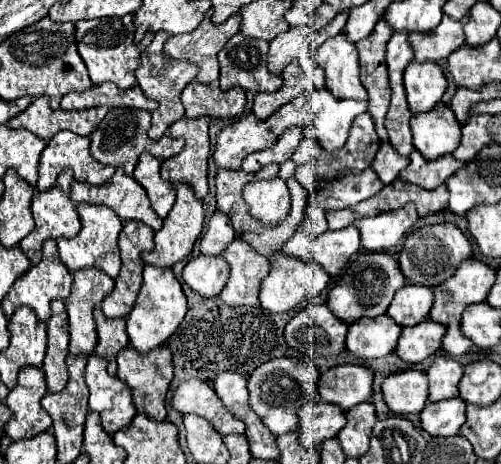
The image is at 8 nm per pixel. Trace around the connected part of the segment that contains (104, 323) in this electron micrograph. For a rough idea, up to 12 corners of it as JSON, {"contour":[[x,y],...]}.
{"contour":[[94,310],[98,344],[94,356],[108,360],[116,376],[116,354],[126,348],[124,318]]}

